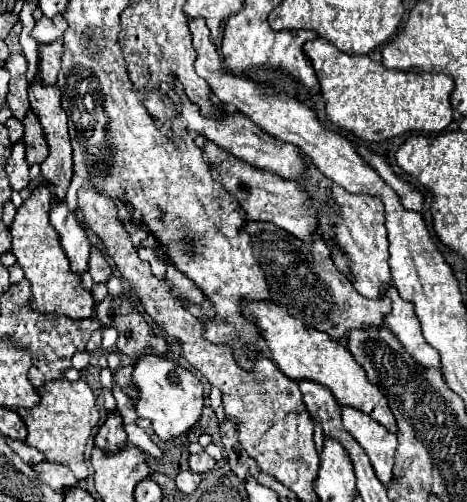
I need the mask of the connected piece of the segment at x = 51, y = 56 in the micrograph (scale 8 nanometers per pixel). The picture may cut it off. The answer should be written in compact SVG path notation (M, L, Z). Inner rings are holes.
M53 41L53 43L39 43L39 73L41 73L41 83L51 85L57 81L57 73L61 67L61 53L63 53L63 43Z

